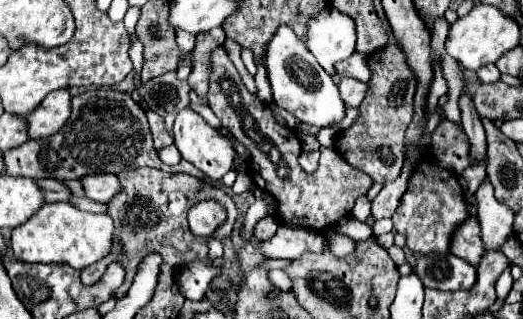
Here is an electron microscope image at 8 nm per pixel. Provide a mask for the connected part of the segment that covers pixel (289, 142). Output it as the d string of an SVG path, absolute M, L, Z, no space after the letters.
M223 47L215 49L211 59L213 59L213 75L211 75L211 81L209 81L211 109L221 119L221 123L235 135L235 139L239 139L251 151L253 159L249 161L249 175L251 175L253 183L257 187L261 187L261 191L269 193L275 201L279 201L279 221L285 227L293 227L293 229L307 227L309 231L315 231L315 227L307 225L305 221L339 221L341 217L345 217L353 209L355 199L365 195L369 191L369 187L373 185L369 175L359 171L359 169L353 169L335 149L325 147L319 149L320 160L316 172L305 173L301 169L301 165L299 165L301 143L299 143L297 135L291 129L277 125L271 109L267 109L265 103L259 101L253 93L249 93L249 89L241 81L239 71L231 63L231 59L229 59L229 55L227 55L227 51Z

